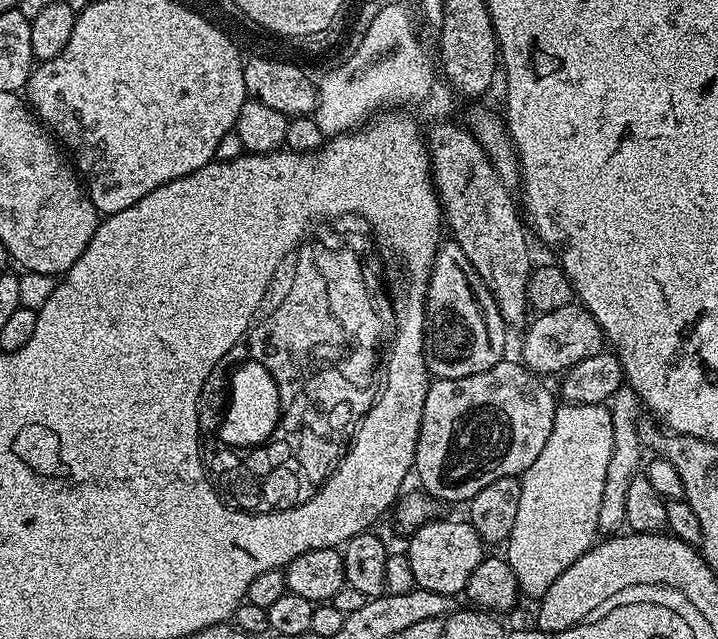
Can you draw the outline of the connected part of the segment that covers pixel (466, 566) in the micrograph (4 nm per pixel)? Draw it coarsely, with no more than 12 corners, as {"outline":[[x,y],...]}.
{"outline":[[467,519],[407,537],[417,588],[459,597],[486,555]]}

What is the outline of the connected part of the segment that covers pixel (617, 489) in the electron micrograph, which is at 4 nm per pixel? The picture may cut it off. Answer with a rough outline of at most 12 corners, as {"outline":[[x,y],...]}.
{"outline":[[614,390],[606,407],[614,450],[598,510],[601,533],[626,525],[626,494],[641,471],[640,395]]}

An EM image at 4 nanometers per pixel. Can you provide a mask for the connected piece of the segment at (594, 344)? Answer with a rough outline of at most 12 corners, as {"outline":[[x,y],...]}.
{"outline":[[579,302],[527,325],[519,359],[563,374],[605,351],[604,331]]}

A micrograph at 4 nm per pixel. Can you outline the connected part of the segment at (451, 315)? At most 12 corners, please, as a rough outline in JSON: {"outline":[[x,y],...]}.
{"outline":[[441,243],[422,313],[438,380],[505,359],[509,332],[466,254]]}

